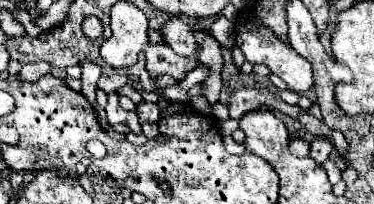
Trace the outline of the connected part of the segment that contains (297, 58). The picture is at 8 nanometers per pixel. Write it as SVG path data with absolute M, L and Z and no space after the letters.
M240 24L236 28L236 44L240 46L240 50L244 52L246 60L252 62L252 64L266 64L272 74L280 76L290 90L294 90L296 94L306 94L308 90L314 88L314 78L312 78L312 66L306 58L302 58L298 52L294 52L288 44L280 42L274 34L270 34L268 28L256 28L256 30L250 30L246 24Z

